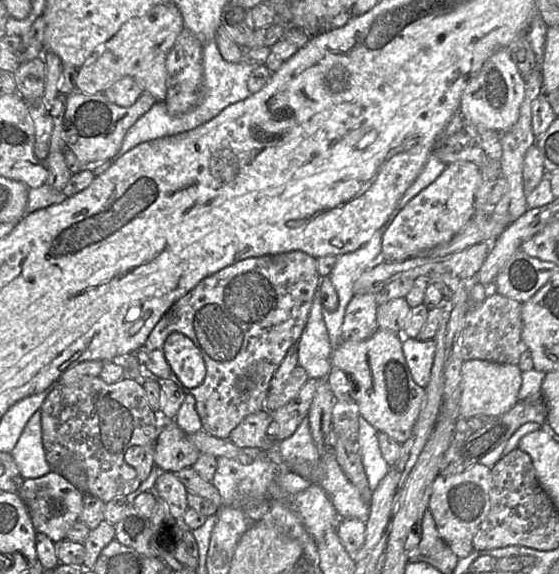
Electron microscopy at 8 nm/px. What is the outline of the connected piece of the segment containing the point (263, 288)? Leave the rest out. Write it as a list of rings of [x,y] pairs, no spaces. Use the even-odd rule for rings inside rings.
[[[298,250],[275,255],[249,257],[221,269],[220,271],[202,279],[193,289],[175,301],[173,305],[165,312],[148,335],[146,342],[136,351],[136,357],[141,365],[141,369],[152,378],[172,381],[184,391],[185,395],[192,395],[196,401],[196,410],[202,423],[202,430],[215,437],[229,439],[232,430],[238,426],[245,417],[263,410],[264,401],[270,393],[270,383],[275,372],[286,356],[289,348],[292,345],[297,344],[307,324],[320,278],[321,276],[316,268],[316,259],[303,251]],[[172,332],[179,332],[189,337],[202,354],[206,366],[206,375],[202,383],[197,387],[186,387],[176,376],[165,358],[163,344],[167,336]]]

